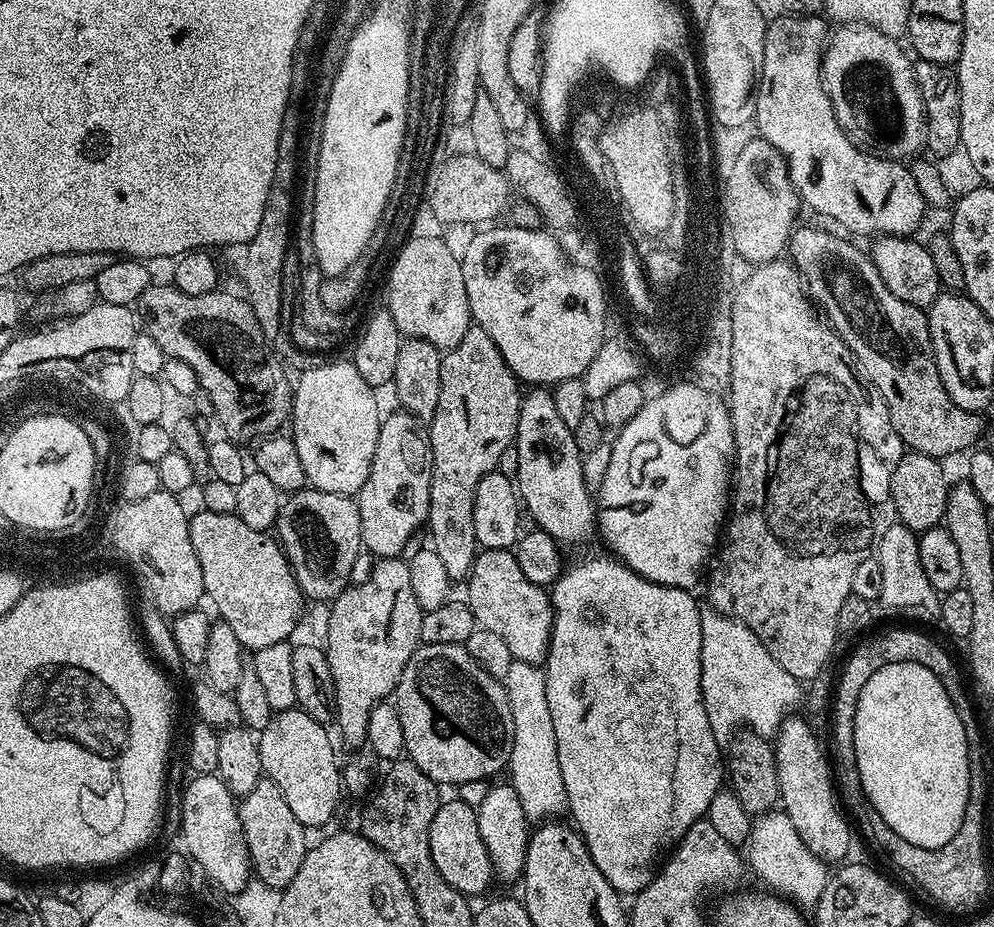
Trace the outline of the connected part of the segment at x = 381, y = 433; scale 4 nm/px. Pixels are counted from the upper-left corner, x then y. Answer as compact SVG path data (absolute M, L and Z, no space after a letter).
M395 411L381 419L370 474L355 497L360 511L360 539L376 558L399 557L412 535L425 527L430 510L432 450L428 447L428 437L415 416Z

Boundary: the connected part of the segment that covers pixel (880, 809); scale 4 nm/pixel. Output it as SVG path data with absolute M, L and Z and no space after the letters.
M897 662L890 666L882 666L878 674L870 674L870 682L862 686L862 694L856 703L856 721L854 722L854 754L860 775L860 785L864 788L864 800L872 803L872 812L894 830L894 834L906 838L914 846L923 848L941 848L954 838L956 824L960 824L960 812L964 812L964 788L970 782L970 762L968 761L968 743L966 730L962 726L962 718L958 718L958 710L954 710L954 702L950 702L950 694L942 686L942 682L926 666L918 666L914 662Z

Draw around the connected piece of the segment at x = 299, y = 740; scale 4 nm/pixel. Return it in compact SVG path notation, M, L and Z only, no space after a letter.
M294 707L275 713L269 724L258 732L263 775L282 790L286 806L290 806L294 818L308 830L331 822L342 795L342 768L338 762L336 765L336 752L328 731L325 725L310 718L310 714Z

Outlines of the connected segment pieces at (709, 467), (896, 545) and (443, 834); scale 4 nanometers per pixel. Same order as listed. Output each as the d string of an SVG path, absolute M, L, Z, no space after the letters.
M691 383L672 384L665 392L658 393L653 400L652 397L645 399L642 410L638 410L638 414L634 414L634 418L630 418L630 422L626 422L626 426L615 433L616 440L611 441L612 453L610 454L610 466L606 470L606 482L598 489L598 511L596 513L598 536L601 536L608 543L607 551L617 560L650 582L689 590L695 589L694 586L700 580L700 571L703 570L704 563L706 563L706 568L717 551L718 541L722 536L722 525L725 523L726 513L730 508L730 481L734 476L734 457L736 454L732 414L727 403L721 397L719 400L718 397L711 396L708 393L710 392L709 389L704 384Z
M893 522L882 534L879 544L874 549L878 566L882 566L882 594L879 607L889 608L900 616L905 616L905 621L920 622L916 620L939 621L941 593L930 586L926 573L922 570L922 561L918 559L918 536L911 528L904 524Z
M459 798L445 799L434 814L434 822L430 822L430 854L434 858L434 866L438 866L438 874L442 874L442 878L446 878L446 882L450 882L450 886L465 898L473 898L494 883L490 854L479 834L476 811Z

